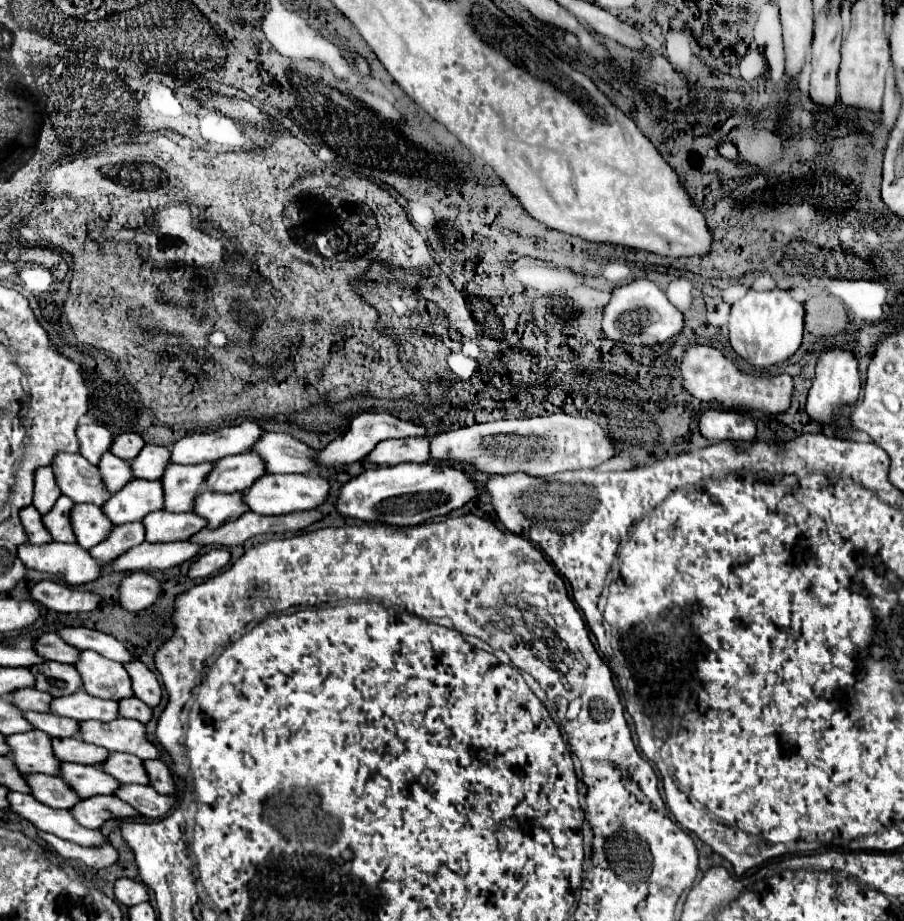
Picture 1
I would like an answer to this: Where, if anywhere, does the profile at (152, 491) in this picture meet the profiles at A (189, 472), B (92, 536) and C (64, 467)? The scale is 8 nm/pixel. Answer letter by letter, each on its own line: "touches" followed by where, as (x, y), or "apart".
A: touches (164, 493)
B: touches (106, 516)
C: touches (107, 500)

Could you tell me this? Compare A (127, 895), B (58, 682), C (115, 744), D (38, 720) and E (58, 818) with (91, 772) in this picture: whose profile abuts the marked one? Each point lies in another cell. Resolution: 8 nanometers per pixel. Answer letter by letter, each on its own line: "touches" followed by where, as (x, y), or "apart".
A: apart
B: apart
C: apart
D: apart
E: apart

